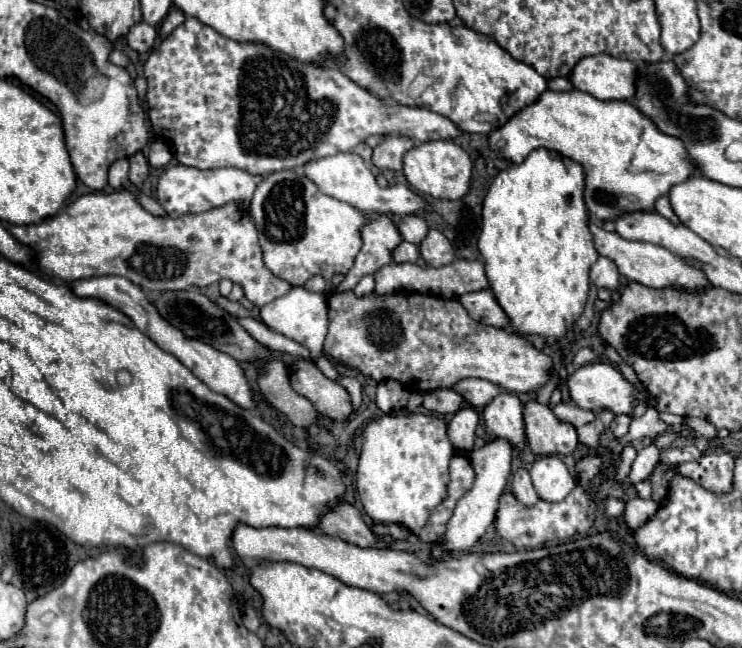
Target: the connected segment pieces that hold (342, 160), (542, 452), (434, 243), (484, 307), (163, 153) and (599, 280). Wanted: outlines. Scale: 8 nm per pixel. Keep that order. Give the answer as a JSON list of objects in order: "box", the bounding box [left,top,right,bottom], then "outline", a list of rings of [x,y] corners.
[{"box":[305,152,429,216],"outline":[[[351,152],[321,158],[317,162],[309,162],[309,164],[305,164],[305,174],[307,174],[307,178],[311,178],[319,186],[321,192],[325,192],[325,194],[329,194],[341,202],[347,202],[361,212],[407,216],[407,214],[419,214],[423,210],[429,210],[429,204],[425,202],[425,198],[421,194],[413,192],[405,184],[393,184],[387,188],[379,188],[373,172],[363,162],[363,158],[357,154],[351,154]]]},{"box":[523,400,577,456],"outline":[[[529,400],[523,406],[525,436],[529,448],[539,456],[559,456],[571,454],[577,448],[577,432],[571,424],[563,424],[555,418],[549,406]]]},{"box":[419,230,455,268],"outline":[[[429,230],[427,238],[419,244],[419,250],[421,250],[421,258],[425,260],[425,264],[433,266],[433,268],[447,266],[447,264],[451,264],[455,260],[453,246],[437,230]]]},{"box":[457,290,509,328],"outline":[[[491,290],[469,292],[469,294],[459,296],[457,300],[465,306],[465,310],[471,314],[473,320],[485,322],[487,326],[495,326],[495,328],[509,326],[509,318],[503,312],[503,308],[499,306],[499,302]]]},{"box":[148,139,174,168],"outline":[[[156,139],[150,145],[148,162],[153,168],[166,167],[173,159],[174,154],[169,150],[169,146],[161,139]]]},{"box":[590,258,619,292],"outline":[[[599,258],[590,269],[590,281],[597,288],[607,288],[611,292],[617,290],[619,286],[619,270],[613,260],[609,258]]]}]

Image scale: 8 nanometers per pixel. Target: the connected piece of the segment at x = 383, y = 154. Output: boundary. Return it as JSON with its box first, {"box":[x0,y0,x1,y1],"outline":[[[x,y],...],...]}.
{"box":[373,136,415,170],"outline":[[[383,136],[383,142],[379,142],[373,148],[373,164],[379,170],[401,170],[403,156],[415,146],[415,140],[409,136]]]}

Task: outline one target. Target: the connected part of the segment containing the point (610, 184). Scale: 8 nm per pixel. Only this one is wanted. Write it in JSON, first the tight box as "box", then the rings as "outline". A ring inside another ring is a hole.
{"box":[489,90,697,222],"outline":[[[549,90],[549,94],[541,94],[541,102],[527,106],[505,126],[493,130],[489,144],[511,162],[521,162],[537,146],[579,162],[585,168],[587,180],[585,204],[601,222],[639,210],[655,212],[659,196],[665,196],[671,186],[697,174],[697,166],[691,162],[683,142],[661,132],[631,102],[605,102],[581,90]],[[501,140],[505,144],[497,146]]]}

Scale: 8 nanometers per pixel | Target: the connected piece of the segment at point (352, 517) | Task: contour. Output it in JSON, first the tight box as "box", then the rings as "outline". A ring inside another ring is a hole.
{"box":[319,504,387,548],"outline":[[[339,504],[333,512],[329,512],[319,528],[329,536],[339,536],[341,540],[361,546],[361,548],[385,548],[387,544],[377,538],[361,518],[361,512],[351,504]]]}

